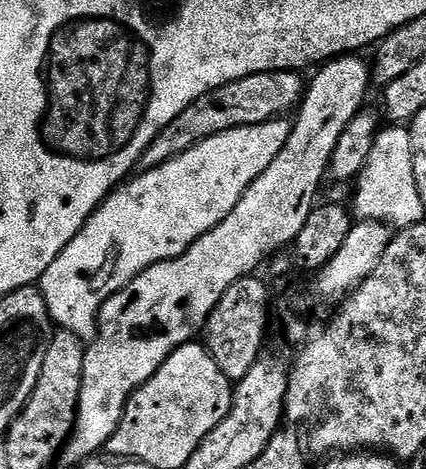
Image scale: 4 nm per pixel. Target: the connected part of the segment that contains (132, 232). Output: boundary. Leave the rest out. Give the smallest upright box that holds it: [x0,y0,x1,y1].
[38,116,293,343]

